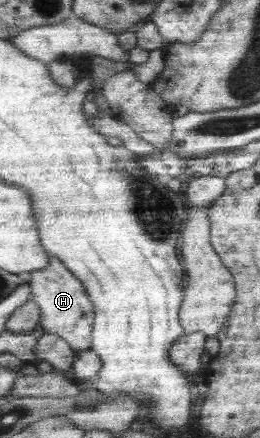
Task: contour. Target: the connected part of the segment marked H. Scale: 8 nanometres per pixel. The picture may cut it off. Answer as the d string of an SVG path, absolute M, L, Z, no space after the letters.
M59 257L51 260L51 266L32 274L30 280L32 300L41 306L42 321L40 333L59 334L77 353L83 353L92 348L95 312L87 291Z

